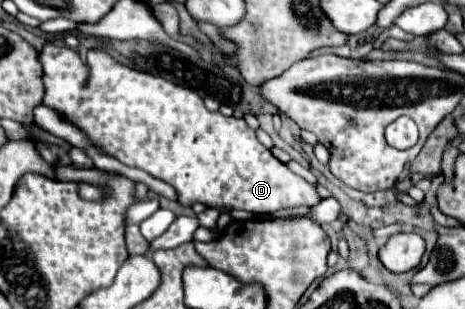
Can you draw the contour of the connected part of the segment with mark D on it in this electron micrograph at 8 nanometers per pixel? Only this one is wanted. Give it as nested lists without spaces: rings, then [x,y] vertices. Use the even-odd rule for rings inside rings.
[[[46,45],[40,51],[40,61],[44,67],[42,81],[46,87],[44,105],[80,127],[100,151],[116,157],[128,167],[144,169],[152,177],[172,185],[184,207],[204,203],[222,211],[244,209],[254,215],[268,215],[282,207],[314,205],[320,201],[316,187],[274,159],[270,149],[266,149],[256,139],[256,133],[246,125],[244,119],[224,117],[218,111],[208,111],[202,103],[202,97],[192,89],[174,85],[162,77],[138,69],[124,67],[106,51],[88,51],[86,61],[82,61],[80,55],[70,47]]]

